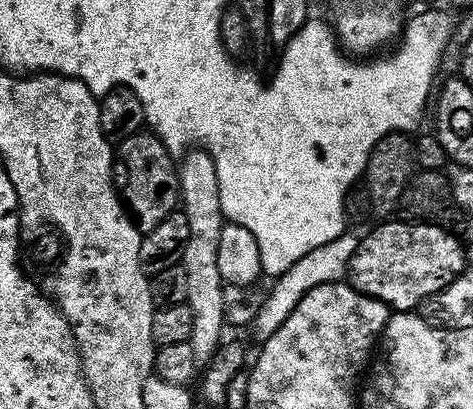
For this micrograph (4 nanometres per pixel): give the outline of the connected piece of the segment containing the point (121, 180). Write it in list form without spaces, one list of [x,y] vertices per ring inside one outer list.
[[[143,129],[132,137],[117,140],[114,147],[114,188],[134,224],[143,233],[156,229],[160,221],[175,214],[180,203],[176,159],[153,131]]]

